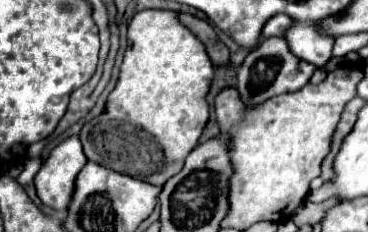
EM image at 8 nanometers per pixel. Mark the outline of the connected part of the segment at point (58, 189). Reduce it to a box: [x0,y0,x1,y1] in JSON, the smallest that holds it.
[35,135,87,211]

